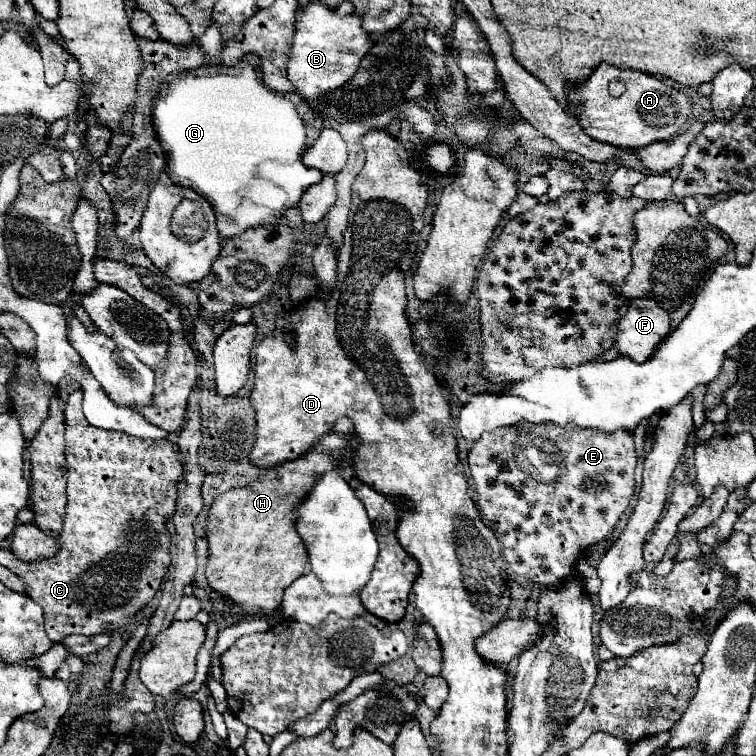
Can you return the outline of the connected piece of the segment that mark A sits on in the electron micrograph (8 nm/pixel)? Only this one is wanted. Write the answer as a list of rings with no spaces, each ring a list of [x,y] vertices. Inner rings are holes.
[[[601,63],[579,85],[567,87],[567,105],[575,109],[579,125],[591,139],[623,149],[641,149],[649,143],[671,139],[677,133],[685,131],[687,117],[691,115],[687,95],[677,89],[671,89],[663,79],[641,71],[617,69],[609,63]],[[611,81],[623,81],[625,93],[613,97],[607,89]]]

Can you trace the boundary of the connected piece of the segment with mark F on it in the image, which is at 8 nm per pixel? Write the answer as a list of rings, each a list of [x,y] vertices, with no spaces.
[[[631,299],[627,313],[615,327],[617,351],[641,363],[651,357],[651,351],[669,333],[671,319],[653,299]]]

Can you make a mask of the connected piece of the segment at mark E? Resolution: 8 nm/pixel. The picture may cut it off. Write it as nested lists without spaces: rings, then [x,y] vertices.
[[[541,423],[541,425],[509,425],[507,429],[499,429],[495,433],[483,433],[483,437],[473,445],[473,449],[469,451],[469,467],[465,462],[459,461],[459,470],[465,476],[468,485],[469,495],[475,503],[475,509],[477,509],[477,515],[479,519],[495,533],[499,541],[499,547],[501,549],[501,557],[505,561],[505,567],[507,567],[507,578],[512,576],[527,577],[529,581],[537,583],[537,585],[545,585],[545,587],[551,587],[551,585],[557,585],[561,583],[573,569],[575,569],[575,563],[577,559],[581,557],[581,553],[593,545],[593,543],[599,543],[603,541],[617,525],[617,521],[621,519],[621,515],[625,513],[625,509],[629,507],[629,501],[633,497],[633,491],[635,491],[635,465],[637,465],[637,453],[635,453],[635,445],[633,445],[633,435],[627,433],[627,431],[615,431],[615,433],[597,433],[593,429],[583,429],[583,431],[573,431],[573,443],[557,443],[561,437],[561,429],[557,425],[551,425],[551,423]]]

